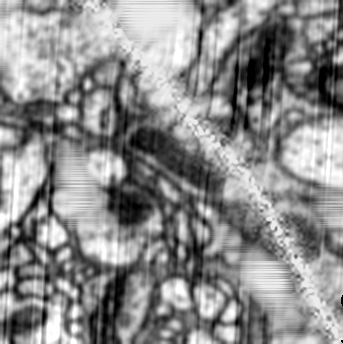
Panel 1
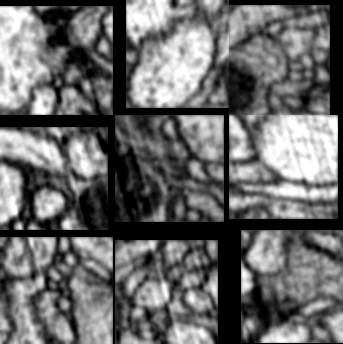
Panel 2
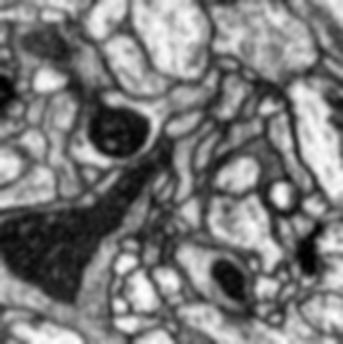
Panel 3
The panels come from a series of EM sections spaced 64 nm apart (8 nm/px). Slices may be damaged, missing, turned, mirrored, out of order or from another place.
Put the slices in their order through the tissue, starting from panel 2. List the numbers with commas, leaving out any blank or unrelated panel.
2, 1, 3

